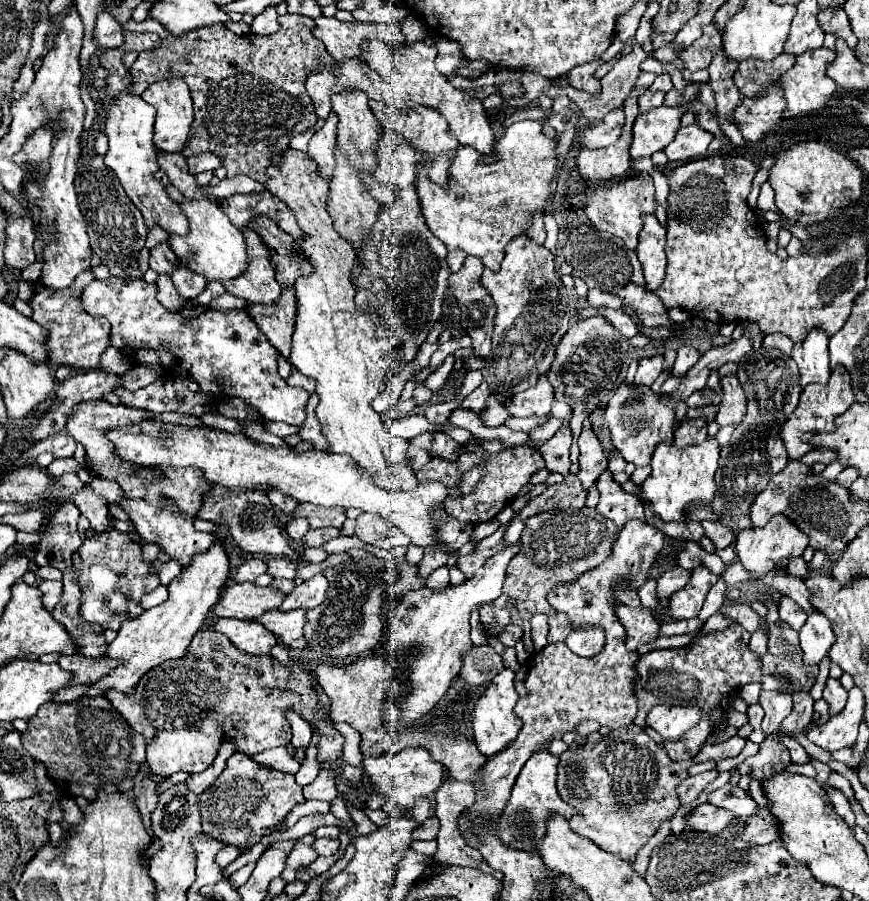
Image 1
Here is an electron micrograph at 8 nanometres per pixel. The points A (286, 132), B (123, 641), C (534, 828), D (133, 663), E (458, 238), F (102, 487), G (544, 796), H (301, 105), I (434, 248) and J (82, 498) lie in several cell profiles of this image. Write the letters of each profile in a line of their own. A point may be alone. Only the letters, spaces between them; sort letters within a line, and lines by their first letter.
A H
B D
C G
E
F
I
J

